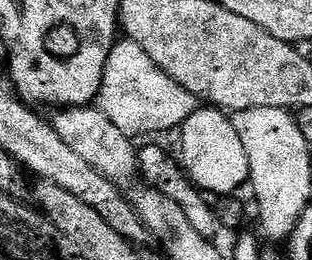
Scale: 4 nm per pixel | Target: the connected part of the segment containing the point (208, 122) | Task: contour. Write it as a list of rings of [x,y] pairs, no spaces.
[[[199,106],[182,123],[180,135],[182,135],[180,163],[186,169],[186,174],[190,177],[190,180],[196,187],[201,188],[203,193],[211,194],[210,192],[215,192],[218,198],[229,197],[238,192],[236,190],[241,184],[245,185],[249,181],[250,163],[248,162],[248,154],[244,150],[244,142],[240,142],[240,134],[236,134],[233,119],[225,111],[213,106]]]

